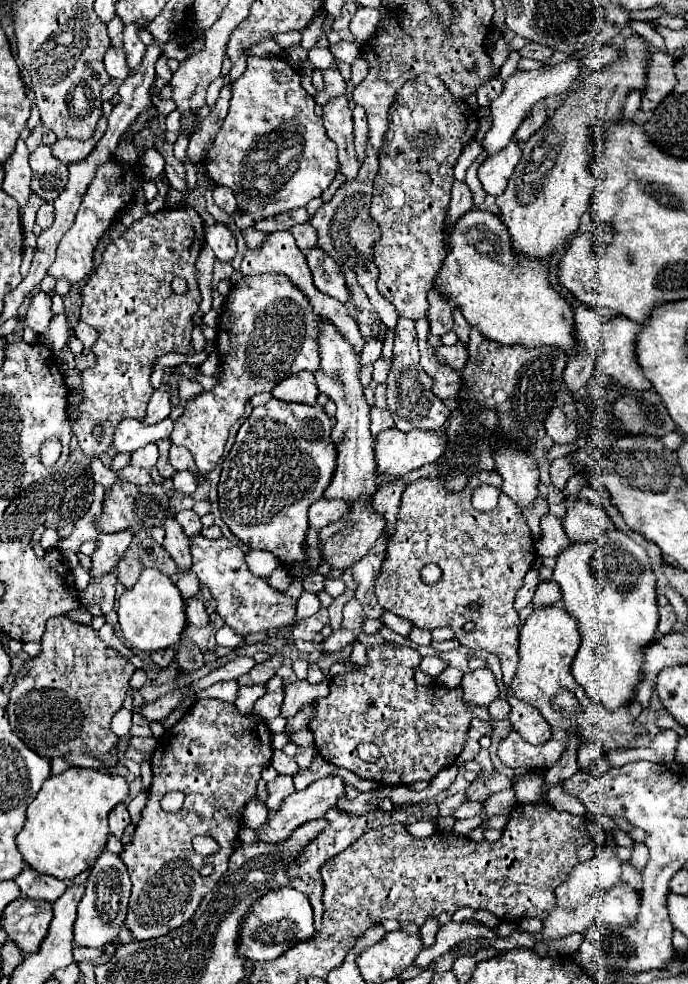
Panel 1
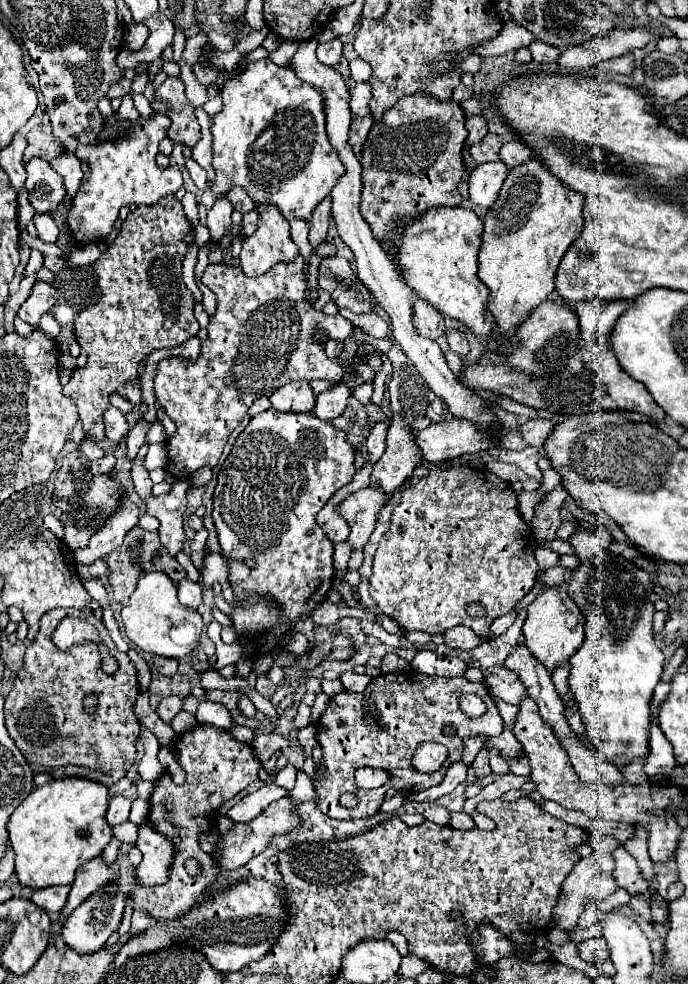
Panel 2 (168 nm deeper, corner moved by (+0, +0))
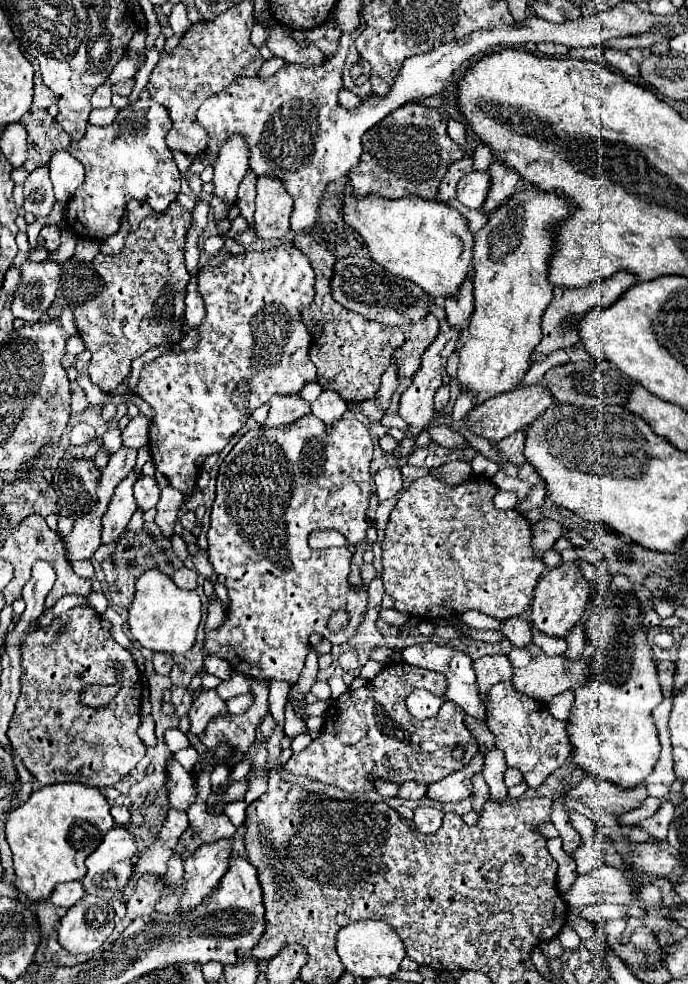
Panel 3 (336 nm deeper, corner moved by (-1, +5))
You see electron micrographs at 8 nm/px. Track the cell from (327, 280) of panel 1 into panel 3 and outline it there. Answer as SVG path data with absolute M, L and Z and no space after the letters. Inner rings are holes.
M347 256L337 260L335 276L331 280L331 290L341 306L385 326L397 326L397 328L407 324L411 326L423 320L433 308L433 300L429 294L425 294L423 288L403 278L395 278L391 272L383 270L383 266L379 266L371 258L361 258L361 256Z

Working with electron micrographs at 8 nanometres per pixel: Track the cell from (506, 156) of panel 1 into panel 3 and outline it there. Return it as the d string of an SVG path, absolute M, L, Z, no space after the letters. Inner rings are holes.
M469 172L457 184L457 200L467 208L481 208L489 190L489 174Z

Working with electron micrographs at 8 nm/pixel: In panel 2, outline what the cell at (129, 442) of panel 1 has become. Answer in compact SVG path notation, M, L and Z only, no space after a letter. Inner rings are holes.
M108 407L104 413L104 423L106 423L106 437L112 443L120 443L128 435L128 421L124 413L116 407Z

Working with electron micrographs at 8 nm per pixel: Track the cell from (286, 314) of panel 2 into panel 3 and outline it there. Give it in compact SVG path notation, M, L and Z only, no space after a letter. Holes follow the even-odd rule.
M281 244L277 248L271 248L271 250L263 250L263 252L245 252L245 254L235 254L235 256L227 256L221 264L217 266L209 266L205 264L199 274L197 274L197 292L201 294L203 302L205 302L205 318L203 322L197 326L197 332L199 332L199 342L191 348L191 350L183 350L179 354L165 354L149 364L143 366L141 370L141 376L139 376L139 382L135 386L135 394L141 396L151 408L153 408L153 418L151 418L151 426L149 426L149 450L151 450L151 456L153 456L153 462L155 462L155 468L167 476L169 480L169 486L179 490L185 500L189 500L193 496L193 490L195 490L195 480L197 480L197 474L201 470L201 464L203 460L209 456L209 454L215 454L215 452L221 452L229 440L243 428L243 424L247 422L247 418L251 416L253 410L257 410L259 406L267 404L275 394L283 394L283 396L291 396L291 394L299 394L301 388L309 382L313 382L317 378L317 368L311 364L311 360L307 358L307 348L309 348L309 332L301 320L301 310L305 306L311 304L313 300L313 282L315 282L315 274L313 274L313 268L311 264L307 262L307 258L293 246L293 244Z

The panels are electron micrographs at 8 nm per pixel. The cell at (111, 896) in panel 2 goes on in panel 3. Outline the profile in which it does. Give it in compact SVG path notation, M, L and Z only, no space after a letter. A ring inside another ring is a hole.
M85 896L67 910L57 928L57 942L69 954L97 950L115 928L113 906L97 896Z

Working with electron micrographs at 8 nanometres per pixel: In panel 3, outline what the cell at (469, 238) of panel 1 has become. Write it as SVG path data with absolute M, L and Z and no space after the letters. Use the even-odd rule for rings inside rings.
M347 190L339 198L339 210L345 224L359 234L379 266L393 276L419 284L431 296L455 294L473 266L473 234L467 228L467 220L453 206L419 196L399 200L385 200L381 196L359 198Z

